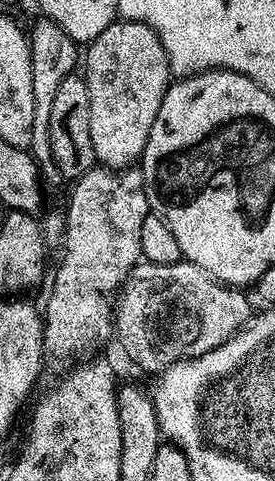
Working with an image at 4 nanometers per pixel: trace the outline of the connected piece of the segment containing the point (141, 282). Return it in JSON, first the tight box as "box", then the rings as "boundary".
{"box":[114,258,254,374],"boundary":[[[183,258],[170,266],[147,262],[135,264],[114,301],[115,339],[120,339],[125,354],[138,367],[159,374],[179,360],[195,360],[197,356],[222,346],[248,323],[254,308],[240,292],[243,291],[239,287],[220,283],[209,272]]]}

